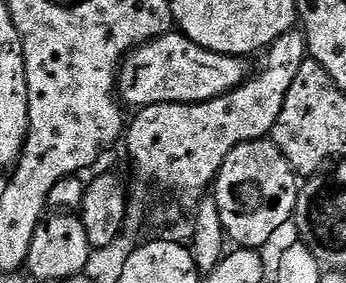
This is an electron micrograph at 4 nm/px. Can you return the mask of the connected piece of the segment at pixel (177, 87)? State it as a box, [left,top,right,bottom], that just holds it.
[118,33,250,109]

